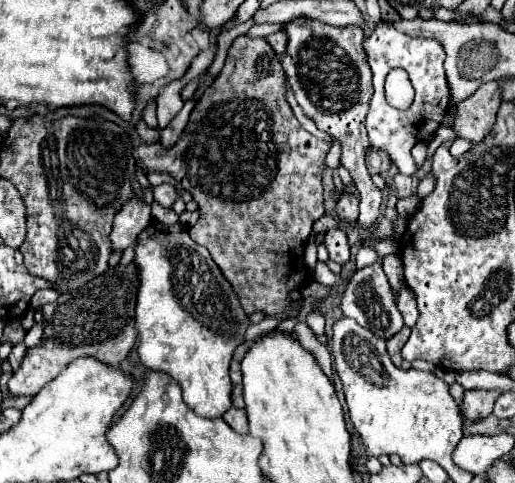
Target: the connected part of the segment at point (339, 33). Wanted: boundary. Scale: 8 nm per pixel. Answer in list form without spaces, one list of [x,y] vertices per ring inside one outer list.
[[[298,17],[290,23],[284,23],[282,27],[282,31],[288,35],[288,57],[282,61],[288,83],[296,95],[298,105],[316,123],[316,127],[342,143],[342,165],[350,171],[360,195],[358,225],[368,229],[380,215],[382,193],[372,183],[366,167],[370,143],[364,119],[372,97],[372,69],[362,49],[364,33],[360,33],[358,27],[332,27],[320,21],[310,21],[308,17]]]

